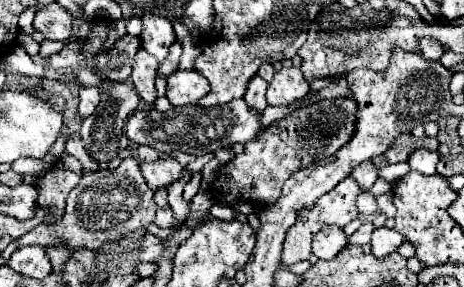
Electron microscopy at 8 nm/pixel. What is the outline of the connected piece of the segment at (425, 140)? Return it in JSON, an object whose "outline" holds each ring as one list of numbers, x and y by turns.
{"outline":[[402,133,402,135,398,135,396,139,394,139,394,143,390,145,390,149,386,151,386,153,382,153,382,155,378,155,378,157,374,157,372,159,372,163,376,165,376,167,382,167,382,165,390,165,390,163,404,163,404,161,408,161,408,157,410,157,410,153,414,151,414,149,434,149,434,151,438,151,438,139,436,137,414,137,412,133]]}

